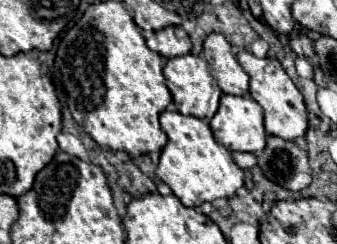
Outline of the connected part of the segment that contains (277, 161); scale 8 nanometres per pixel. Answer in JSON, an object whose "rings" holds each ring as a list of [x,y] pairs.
{"rings":[[[269,136],[265,150],[257,156],[257,166],[271,182],[291,192],[299,192],[311,184],[307,152],[295,142]]]}

